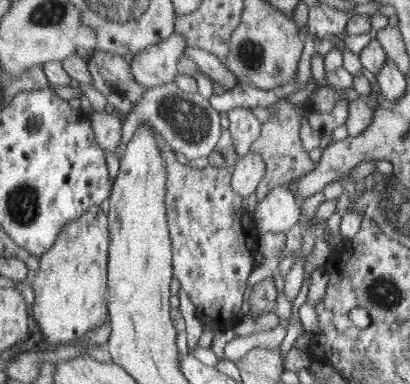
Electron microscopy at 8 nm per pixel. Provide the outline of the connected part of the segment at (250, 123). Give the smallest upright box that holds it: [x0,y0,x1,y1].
[227,107,261,158]

